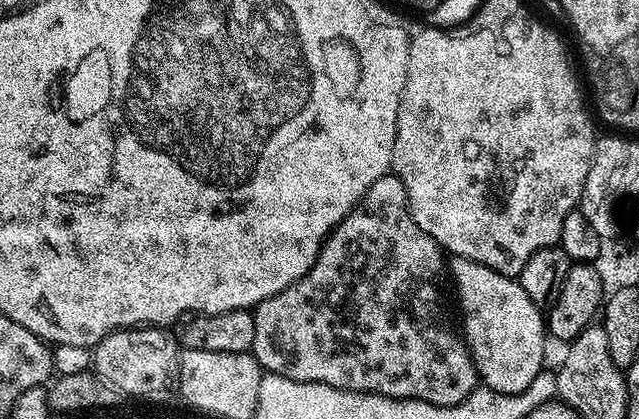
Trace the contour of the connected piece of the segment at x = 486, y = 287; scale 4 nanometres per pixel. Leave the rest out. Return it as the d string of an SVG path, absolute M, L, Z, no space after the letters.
M451 258L448 271L451 276L454 274L454 283L458 286L459 297L462 298L460 323L464 328L464 338L470 355L473 356L478 369L479 380L496 393L519 395L521 391L528 389L528 385L532 385L532 381L536 381L536 377L544 369L542 358L546 355L548 332L543 308L537 307L532 297L524 293L517 278L496 273L471 259Z

